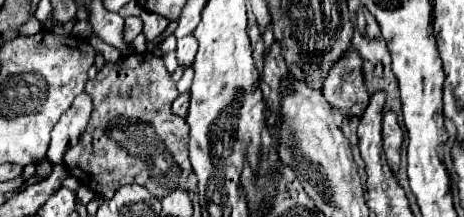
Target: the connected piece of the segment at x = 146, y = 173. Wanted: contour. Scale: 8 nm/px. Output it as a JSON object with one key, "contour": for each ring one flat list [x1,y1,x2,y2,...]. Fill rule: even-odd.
{"contour":[[133,53,117,63,107,63,95,79,87,81,85,91,93,99,93,113,85,131,81,133,79,143,71,147,63,159,63,165,73,177,77,177,85,187,103,199,111,199,119,187,129,183,145,187,157,199,169,195,175,189,193,191,197,187,197,177,193,175,193,167,187,155,189,125,185,119,171,113,171,103,179,93,161,57,153,53]]}

